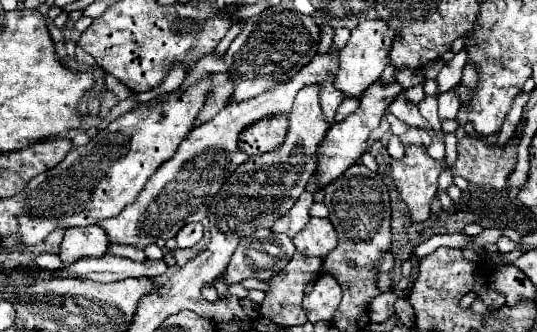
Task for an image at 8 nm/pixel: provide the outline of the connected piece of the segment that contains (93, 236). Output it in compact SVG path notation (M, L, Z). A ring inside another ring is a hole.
M96 224L96 226L90 226L90 228L70 228L70 230L66 230L58 254L64 262L64 266L68 266L78 258L84 258L84 256L98 258L104 252L108 252L108 236Z

